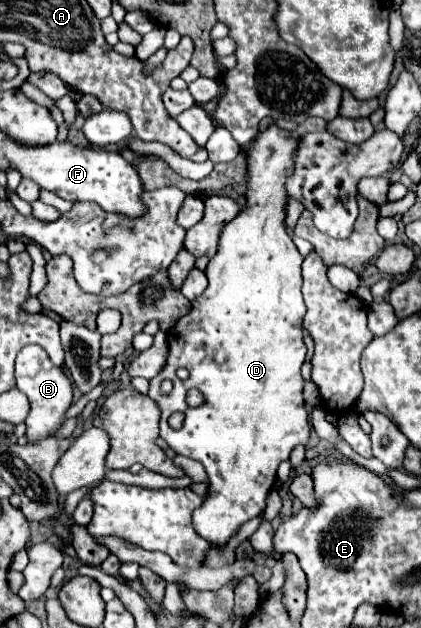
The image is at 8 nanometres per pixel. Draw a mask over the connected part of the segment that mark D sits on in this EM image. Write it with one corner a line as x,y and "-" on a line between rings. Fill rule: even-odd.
274,125
260,133
248,147
248,207
244,207
224,227
218,253
209,260
205,271
208,287
198,299
192,301
190,313
184,315
172,327
172,331
168,331
168,363
150,381
148,395
162,411
160,437
166,439
166,443
178,455
200,461
210,477
210,493
204,499
204,505
194,511
192,525
194,531
214,547
226,545
242,523
262,515
266,505
264,501
274,485
278,465
290,457
296,445
306,445
310,437
308,413
302,399
304,379
300,375
300,365
306,355
306,347
302,343
302,319
306,315
306,305
300,293
300,267
304,257
298,253
284,227
284,207
288,199
284,183
292,171
292,153
296,151
296,143
298,139
290,139
288,131
-
178,367
186,367
190,371
188,381
178,379
-
164,379
174,383
174,389
168,395
160,391
160,383
-
188,389
198,389
206,397
206,403
200,407
188,407
-
176,411
186,415
184,427
180,431
170,429
168,425
168,417

